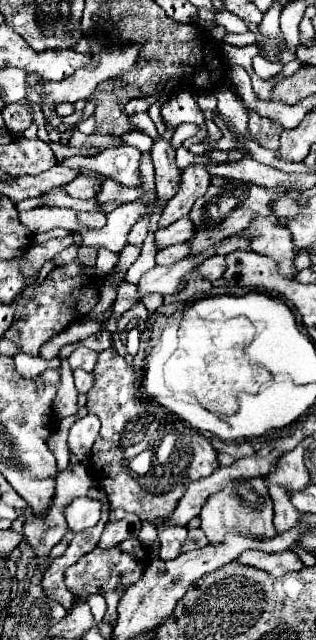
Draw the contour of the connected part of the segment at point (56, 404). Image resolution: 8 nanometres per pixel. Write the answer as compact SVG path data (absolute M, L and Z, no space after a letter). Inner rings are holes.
M58 358L60 360L60 386L56 392L56 398L52 402L52 410L56 412L58 418L64 416L76 416L76 398L78 392L74 388L74 378L72 378L72 370L66 358Z

